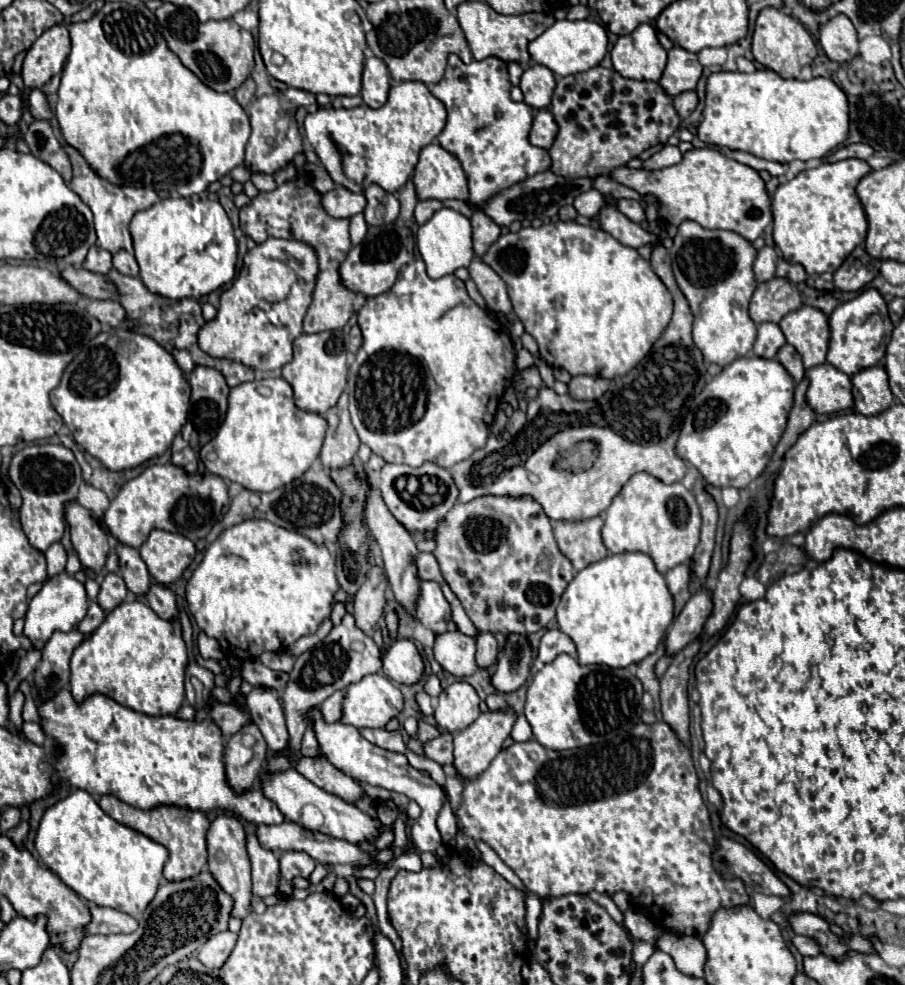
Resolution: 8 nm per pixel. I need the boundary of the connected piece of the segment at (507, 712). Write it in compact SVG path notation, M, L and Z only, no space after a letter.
M506 706L504 710L498 712L482 712L476 722L472 722L466 730L458 732L454 736L454 766L458 768L458 776L470 780L482 774L488 768L488 764L494 760L494 756L502 750L502 742L510 736L514 722L516 722L516 712L512 706Z

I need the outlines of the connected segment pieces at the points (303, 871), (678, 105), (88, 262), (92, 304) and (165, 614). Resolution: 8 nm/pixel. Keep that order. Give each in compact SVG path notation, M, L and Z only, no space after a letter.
M284 852L280 856L280 880L278 880L278 890L284 898L288 898L294 890L292 880L296 876L308 878L314 870L314 860L306 852Z
M684 92L674 98L674 108L682 120L690 116L690 112L696 108L696 104L698 104L698 98L694 92Z
M92 246L86 260L84 260L84 264L82 264L82 268L106 276L112 270L112 254L98 248L98 246Z
M88 300L88 312L104 326L120 326L124 322L124 308L114 300Z
M152 584L150 592L144 596L148 606L164 620L178 620L178 604L176 594L160 584Z

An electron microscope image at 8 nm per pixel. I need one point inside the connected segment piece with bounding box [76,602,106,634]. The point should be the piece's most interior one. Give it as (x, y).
(95, 617)

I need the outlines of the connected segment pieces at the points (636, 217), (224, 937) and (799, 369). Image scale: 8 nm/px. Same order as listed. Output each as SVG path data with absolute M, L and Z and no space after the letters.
M618 200L616 206L624 216L628 216L636 224L640 224L644 220L644 208L642 208L640 202L636 202L636 200Z
M218 932L216 936L210 936L208 942L200 948L198 960L206 968L222 968L228 956L232 954L232 948L236 946L236 934L234 932Z
M784 344L780 348L780 352L776 354L776 360L786 368L786 372L794 378L794 382L798 384L800 380L804 380L804 366L802 366L802 360L798 356L798 352L790 346L790 344Z

